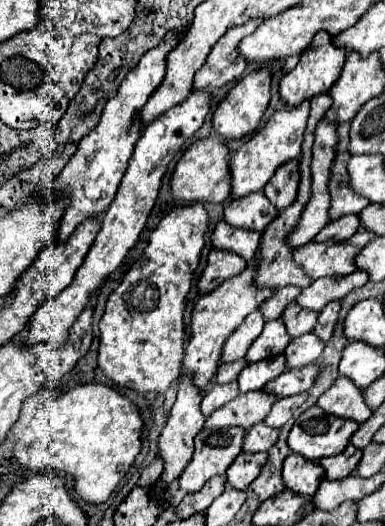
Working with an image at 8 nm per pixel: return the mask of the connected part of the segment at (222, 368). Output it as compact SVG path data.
M245 359L233 361L233 363L221 363L221 365L219 365L219 371L217 371L217 375L215 375L217 383L231 383L231 381L235 381L237 375L241 373L241 369L243 369L245 365L247 365Z

